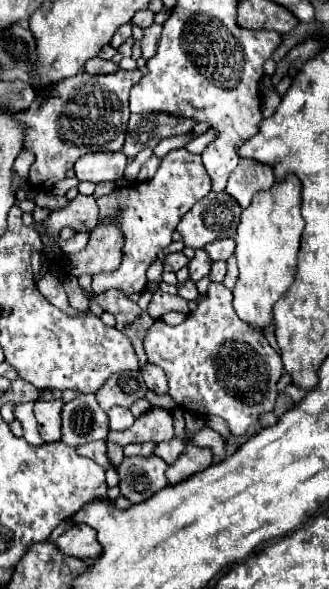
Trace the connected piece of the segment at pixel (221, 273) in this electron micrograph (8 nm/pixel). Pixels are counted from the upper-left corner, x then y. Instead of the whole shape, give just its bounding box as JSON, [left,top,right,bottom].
[210,261,226,282]

